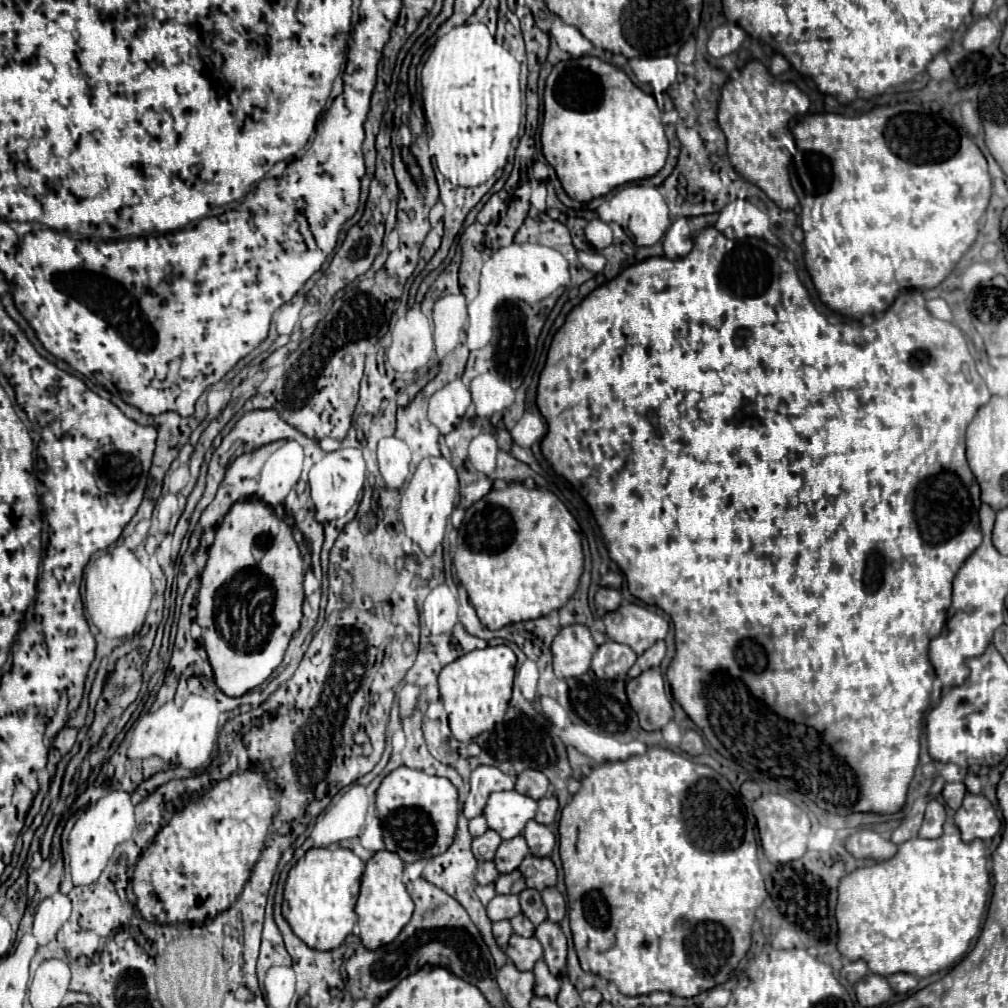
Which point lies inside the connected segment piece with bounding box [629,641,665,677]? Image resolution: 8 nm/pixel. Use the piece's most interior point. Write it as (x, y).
(654, 655)

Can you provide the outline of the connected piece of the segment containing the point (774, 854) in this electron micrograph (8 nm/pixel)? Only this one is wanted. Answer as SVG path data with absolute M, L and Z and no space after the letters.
M767 793L767 795L761 795L753 803L753 813L757 819L757 827L759 827L761 847L771 863L789 863L789 861L801 859L805 855L811 821L809 821L807 813L801 811L793 801L789 801L787 797L779 795L779 793Z

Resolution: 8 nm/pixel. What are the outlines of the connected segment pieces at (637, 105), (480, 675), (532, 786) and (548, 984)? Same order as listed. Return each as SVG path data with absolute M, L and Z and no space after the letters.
M589 55L557 63L547 77L547 87L543 93L541 147L565 193L579 203L607 195L619 185L653 177L663 169L669 151L669 143L663 133L661 111L655 99L643 93L621 69Z
M497 645L481 651L471 651L441 669L441 701L449 715L451 733L457 741L471 741L477 735L491 731L503 719L511 699L515 663L515 653L507 645Z
M525 769L517 777L515 791L523 793L523 795L535 799L535 801L539 801L541 797L545 797L549 793L549 779L543 773L535 771L535 769Z
M539 959L533 967L535 973L535 995L537 997L549 997L551 1001L555 1001L557 993L559 993L559 979L553 977L545 965L543 959Z

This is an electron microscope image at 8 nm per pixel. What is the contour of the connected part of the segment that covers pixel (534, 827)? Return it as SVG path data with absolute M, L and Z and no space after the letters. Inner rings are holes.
M533 819L525 825L523 837L527 839L527 845L535 857L547 857L555 847L555 835L545 825Z

